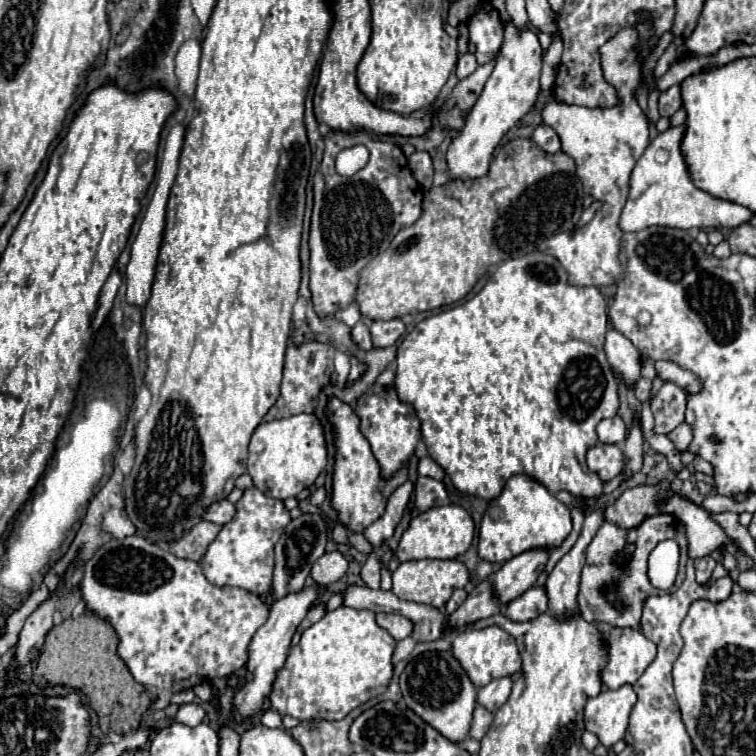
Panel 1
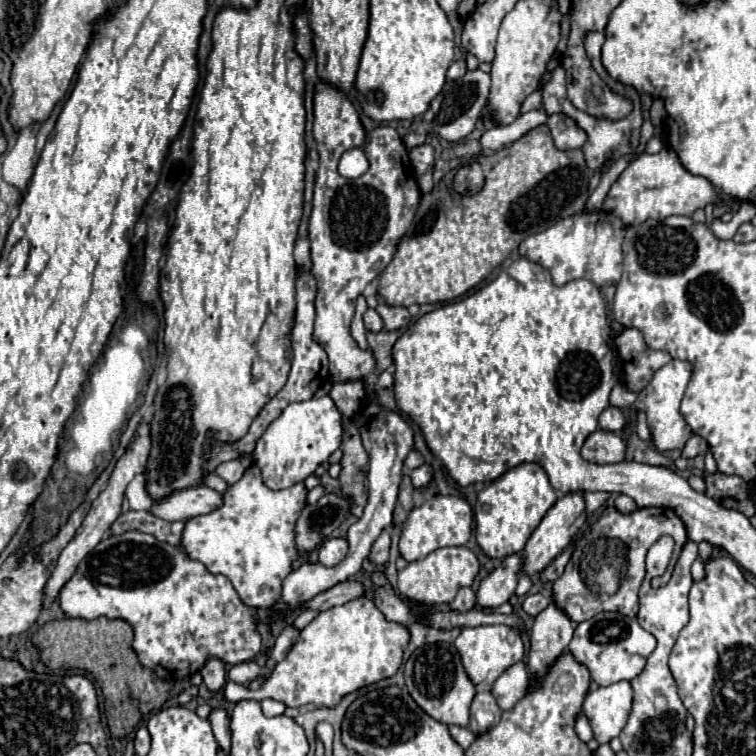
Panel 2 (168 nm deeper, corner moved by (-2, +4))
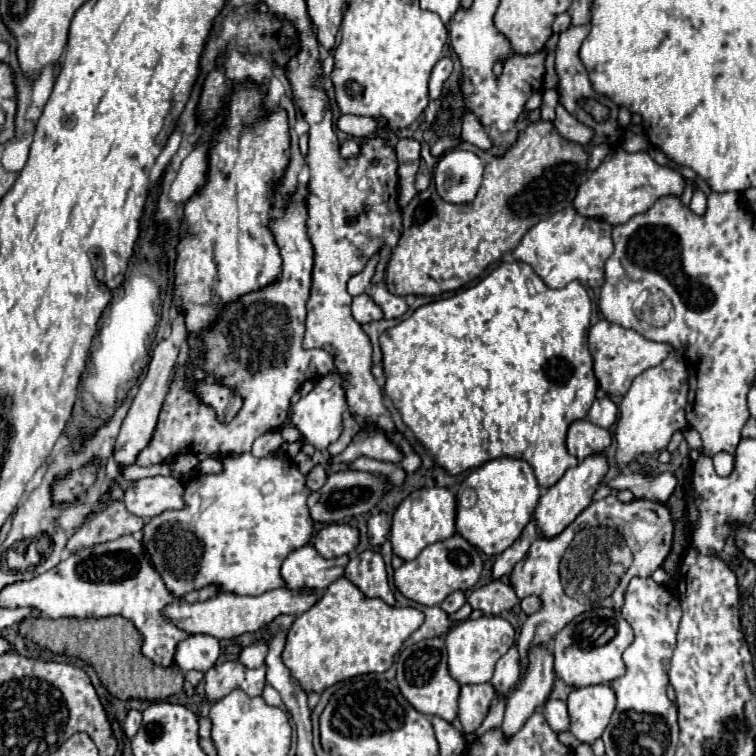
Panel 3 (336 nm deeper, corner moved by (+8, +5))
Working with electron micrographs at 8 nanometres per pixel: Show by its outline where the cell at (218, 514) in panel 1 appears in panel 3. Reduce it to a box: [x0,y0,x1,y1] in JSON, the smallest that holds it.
[124,476,182,518]

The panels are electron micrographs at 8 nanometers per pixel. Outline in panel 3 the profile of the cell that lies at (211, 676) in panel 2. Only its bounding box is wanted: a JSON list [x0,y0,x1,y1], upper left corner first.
[174,634,220,670]

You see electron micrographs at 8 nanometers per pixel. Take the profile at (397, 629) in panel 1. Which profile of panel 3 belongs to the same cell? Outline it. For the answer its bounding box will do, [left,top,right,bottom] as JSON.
[344,550,396,606]

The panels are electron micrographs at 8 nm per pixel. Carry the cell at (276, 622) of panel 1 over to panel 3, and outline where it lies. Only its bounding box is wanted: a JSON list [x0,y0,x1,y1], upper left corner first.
[282,544,350,590]

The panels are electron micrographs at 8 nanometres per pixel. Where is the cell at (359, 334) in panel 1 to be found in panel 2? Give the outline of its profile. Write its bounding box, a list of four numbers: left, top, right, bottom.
[364,309,384,333]

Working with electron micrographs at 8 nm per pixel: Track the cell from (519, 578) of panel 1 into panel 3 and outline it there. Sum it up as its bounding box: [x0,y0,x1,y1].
[534,452,608,536]

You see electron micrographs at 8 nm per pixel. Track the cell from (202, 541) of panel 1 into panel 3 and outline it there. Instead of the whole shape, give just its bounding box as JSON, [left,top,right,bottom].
[66,500,146,552]

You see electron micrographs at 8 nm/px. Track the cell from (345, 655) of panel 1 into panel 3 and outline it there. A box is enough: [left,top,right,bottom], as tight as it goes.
[282,578,424,692]

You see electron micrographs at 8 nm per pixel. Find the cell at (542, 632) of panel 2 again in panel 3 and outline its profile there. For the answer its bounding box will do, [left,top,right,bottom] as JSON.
[500,646,556,738]

